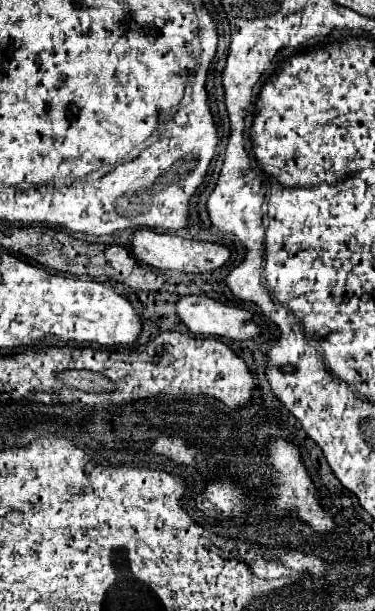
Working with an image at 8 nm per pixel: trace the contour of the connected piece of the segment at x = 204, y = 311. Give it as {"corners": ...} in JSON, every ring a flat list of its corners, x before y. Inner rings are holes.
{"corners":[[206,295,182,297,176,309,194,335,224,337,232,341,256,339,260,335,260,327,246,309,224,305]]}

